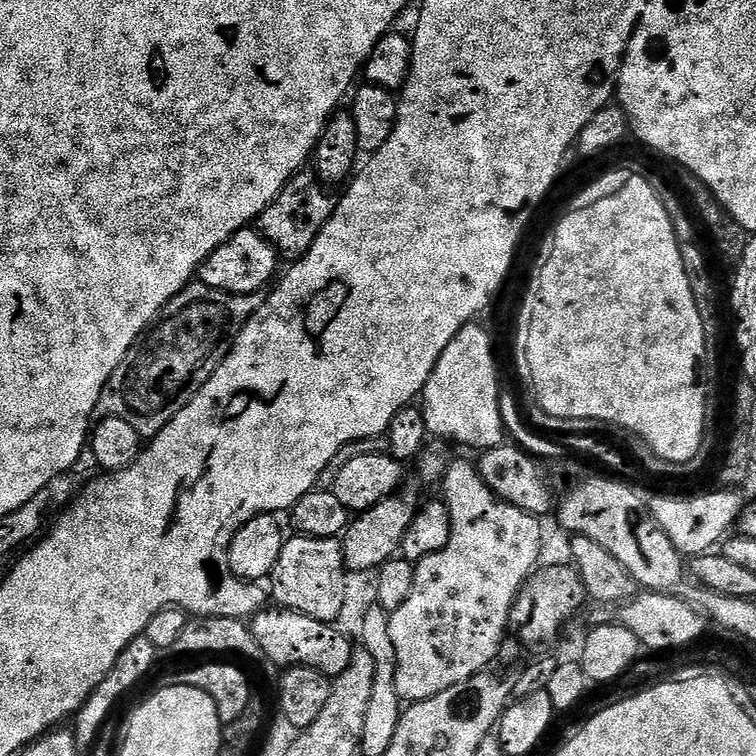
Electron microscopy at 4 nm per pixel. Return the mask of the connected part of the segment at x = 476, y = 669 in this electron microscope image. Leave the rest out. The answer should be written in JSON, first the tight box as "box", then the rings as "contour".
{"box":[388,459,544,702],"contour":[[[453,459],[448,465],[448,473],[444,475],[443,488],[442,503],[446,505],[450,514],[450,542],[446,542],[446,546],[442,550],[415,561],[416,578],[412,584],[412,590],[406,598],[406,602],[402,602],[402,606],[398,606],[398,610],[394,610],[388,617],[390,638],[394,638],[394,654],[396,655],[394,682],[401,701],[404,702],[434,698],[434,694],[442,694],[442,690],[450,690],[450,686],[458,686],[462,682],[466,682],[471,676],[476,676],[479,672],[485,671],[489,667],[488,663],[491,660],[495,661],[499,657],[502,651],[500,643],[504,640],[504,631],[509,631],[510,628],[512,604],[520,595],[520,589],[523,588],[529,576],[537,571],[538,565],[541,563],[541,561],[539,562],[540,547],[544,544],[544,532],[540,529],[541,521],[528,512],[518,510],[502,497],[494,495],[490,490],[490,486],[486,486],[486,482],[480,477],[480,469],[473,461],[471,464],[468,460]]]}

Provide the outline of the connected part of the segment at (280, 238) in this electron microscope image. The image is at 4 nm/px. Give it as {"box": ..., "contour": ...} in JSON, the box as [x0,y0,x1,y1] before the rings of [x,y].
{"box":[258,170,337,257],"contour":[[[301,170],[292,177],[286,187],[278,194],[278,198],[260,216],[258,231],[276,247],[281,257],[304,256],[314,246],[318,234],[328,225],[332,211],[336,209],[337,201],[331,200],[326,193],[320,192],[322,184],[311,171]]]}

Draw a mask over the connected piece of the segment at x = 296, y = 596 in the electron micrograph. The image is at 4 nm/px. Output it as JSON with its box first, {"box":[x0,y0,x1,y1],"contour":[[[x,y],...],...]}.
{"box":[270,534,350,625],"contour":[[[292,534],[285,539],[284,545],[282,546],[282,554],[278,554],[278,562],[274,566],[272,575],[270,577],[270,583],[272,583],[272,592],[270,588],[270,596],[272,596],[277,605],[281,608],[290,608],[294,612],[301,612],[306,614],[310,618],[314,618],[318,622],[323,624],[335,625],[337,623],[336,619],[344,612],[344,607],[348,604],[348,579],[350,579],[350,573],[344,562],[344,546],[339,539],[327,540],[326,538],[314,538],[313,536],[301,536],[299,534]]]}

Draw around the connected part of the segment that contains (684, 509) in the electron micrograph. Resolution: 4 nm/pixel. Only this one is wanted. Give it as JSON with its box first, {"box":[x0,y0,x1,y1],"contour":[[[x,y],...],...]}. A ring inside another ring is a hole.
{"box":[649,488,746,558],"contour":[[[718,488],[716,492],[710,492],[706,496],[694,496],[692,498],[664,498],[658,496],[649,499],[651,514],[655,517],[660,528],[672,545],[681,555],[695,558],[709,553],[716,542],[721,543],[730,526],[739,521],[741,513],[746,507],[746,500],[735,489]]]}

